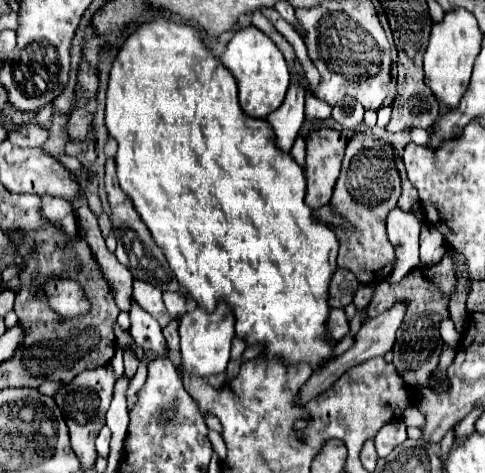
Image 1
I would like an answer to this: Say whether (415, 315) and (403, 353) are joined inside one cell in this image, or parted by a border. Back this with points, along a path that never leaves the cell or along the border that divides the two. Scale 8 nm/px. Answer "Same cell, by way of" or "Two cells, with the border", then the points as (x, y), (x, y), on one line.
Same cell, by way of (411, 329)

